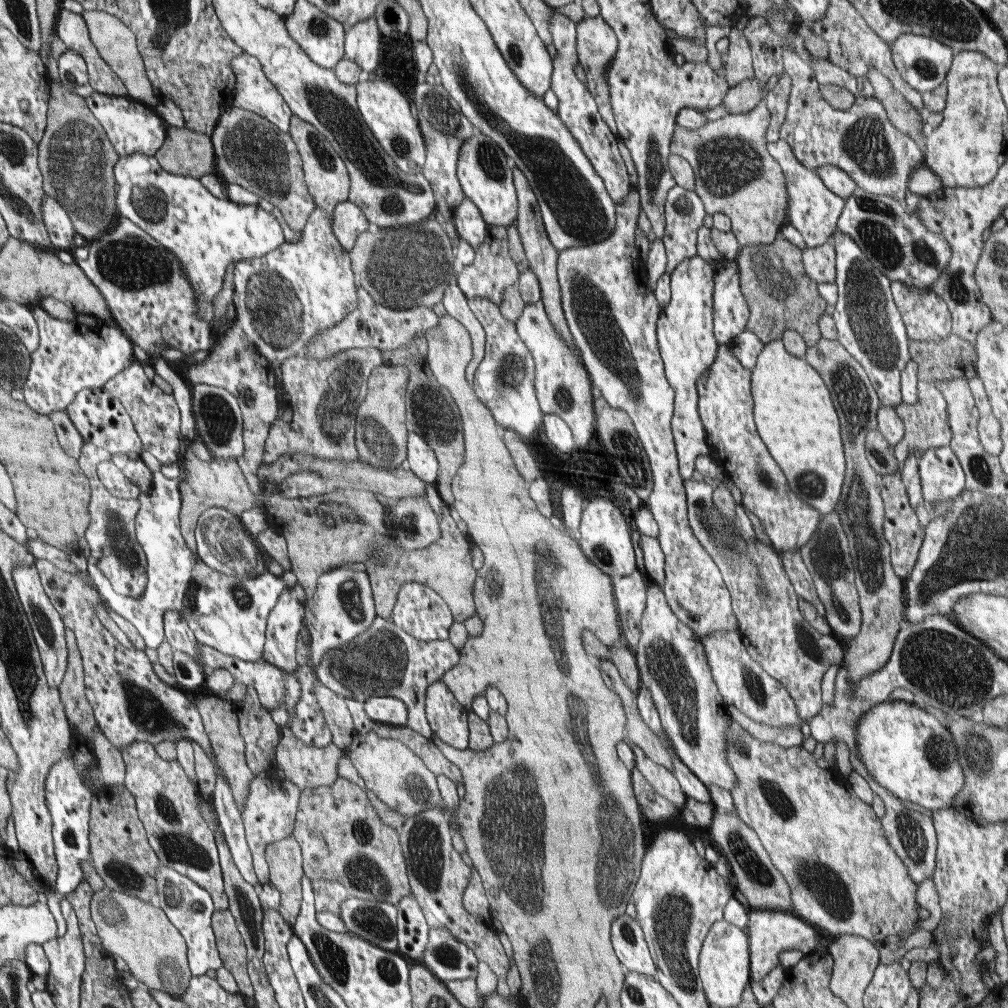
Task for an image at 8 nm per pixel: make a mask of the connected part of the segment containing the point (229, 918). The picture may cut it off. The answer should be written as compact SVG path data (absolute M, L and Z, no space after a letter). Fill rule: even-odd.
M216 908L211 919L217 950L223 967L232 973L242 995L254 996L253 986L247 973L247 949L235 919L229 910Z

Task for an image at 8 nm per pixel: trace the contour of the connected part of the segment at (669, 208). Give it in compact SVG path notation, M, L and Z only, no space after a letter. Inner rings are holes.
M681 186L673 187L665 202L665 232L664 243L667 252L666 272L671 276L674 267L678 266L684 259L697 255L697 234L703 226L706 216L705 204L695 191L686 190Z

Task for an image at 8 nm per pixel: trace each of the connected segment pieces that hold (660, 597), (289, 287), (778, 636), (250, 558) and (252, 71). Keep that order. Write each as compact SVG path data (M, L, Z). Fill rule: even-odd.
M650 582L650 586L647 587L647 603L641 620L641 637L633 652L637 660L641 683L650 689L661 718L663 731L679 760L706 786L717 784L727 791L732 790L737 786L737 776L727 759L727 754L729 754L727 730L731 726L731 716L717 684L714 683L713 672L710 672L711 668L702 638L677 617L666 600L662 586L653 582Z
M318 206L310 213L301 239L297 243L284 242L276 251L258 258L240 259L234 268L233 304L236 325L252 338L259 353L278 367L289 357L304 354L307 344L327 328L343 322L360 305L360 286L354 272L349 251L334 232L331 216Z
M692 478L685 480L684 485L688 494L689 524L697 540L718 564L732 593L741 639L766 673L787 688L803 722L809 722L824 706L820 683L830 666L843 664L846 642L834 634L819 633L803 619L800 598L785 573L784 560L759 540L755 544L745 541L740 531L728 525L713 503L714 485Z
M212 507L200 516L195 532L196 553L213 569L227 575L257 577L261 572L269 571L266 550L258 540L250 535L250 530L242 524L242 517L224 507Z
M245 54L232 59L230 68L236 77L229 99L232 106L258 113L288 133L293 112L274 84L266 78L261 62Z

